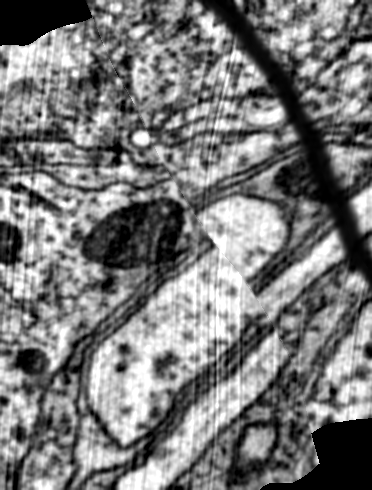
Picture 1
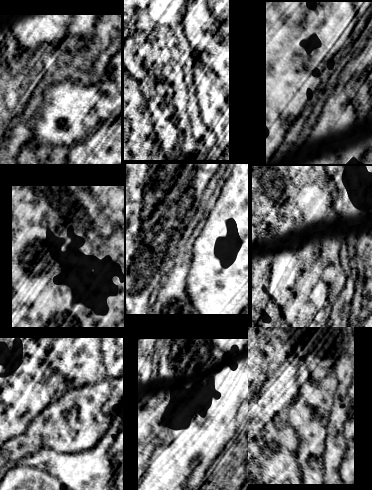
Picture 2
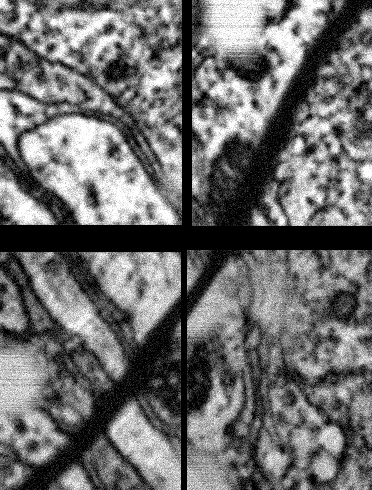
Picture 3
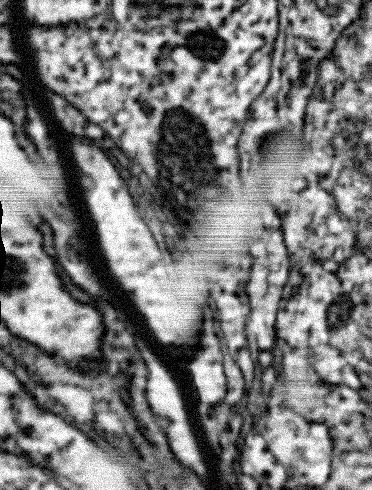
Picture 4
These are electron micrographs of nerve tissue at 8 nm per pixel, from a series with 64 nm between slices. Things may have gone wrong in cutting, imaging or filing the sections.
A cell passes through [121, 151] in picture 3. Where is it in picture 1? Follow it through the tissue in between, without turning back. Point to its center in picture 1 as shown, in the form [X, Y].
[191, 319]

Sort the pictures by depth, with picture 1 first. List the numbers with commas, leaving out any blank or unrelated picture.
1, 3, 4, 2

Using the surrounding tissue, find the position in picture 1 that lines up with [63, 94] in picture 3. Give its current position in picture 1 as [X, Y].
[68, 404]

